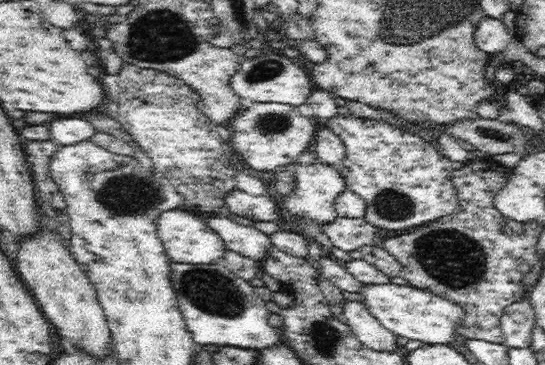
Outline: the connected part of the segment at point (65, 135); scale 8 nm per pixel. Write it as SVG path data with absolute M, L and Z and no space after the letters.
M80 117L56 119L56 121L52 121L50 124L49 136L59 147L89 140L95 133L94 127L86 119L80 119Z

